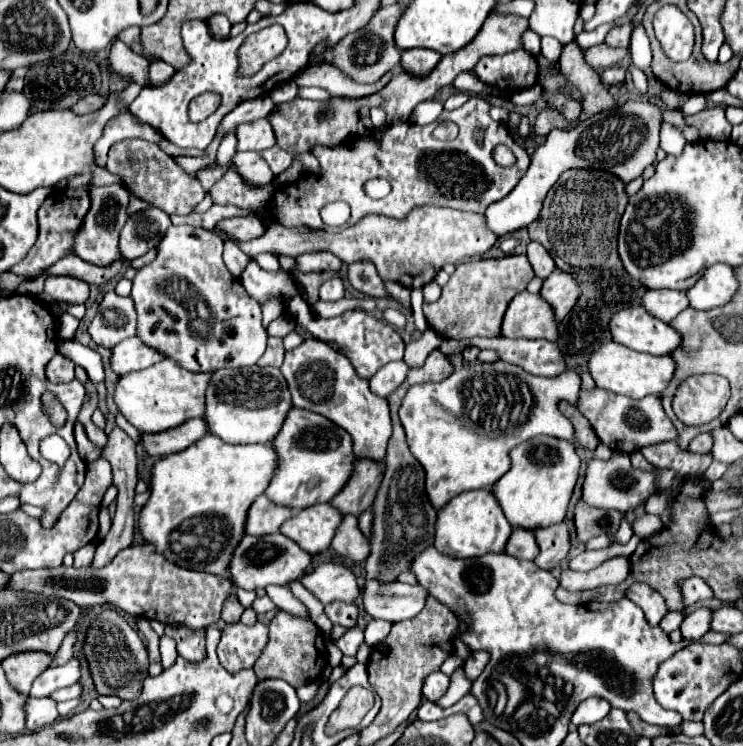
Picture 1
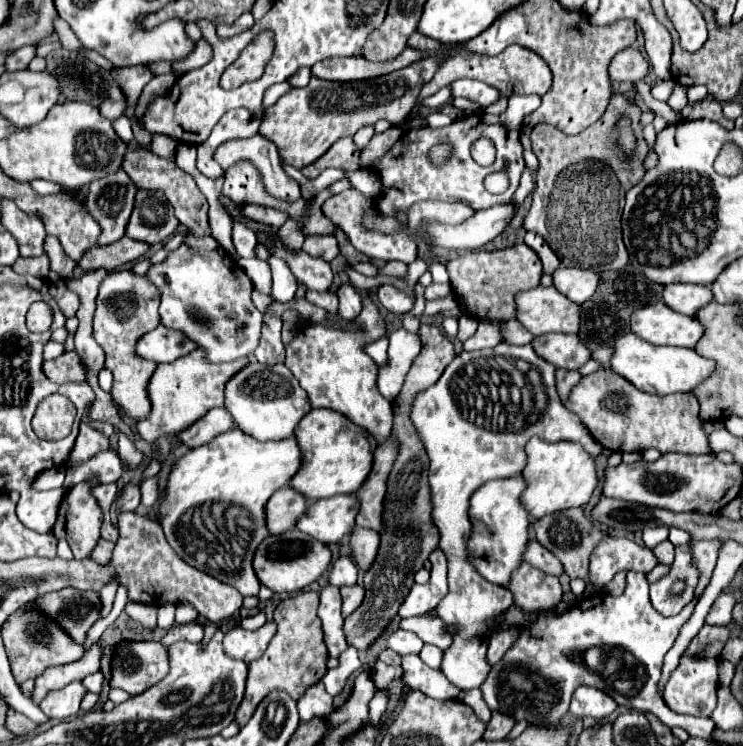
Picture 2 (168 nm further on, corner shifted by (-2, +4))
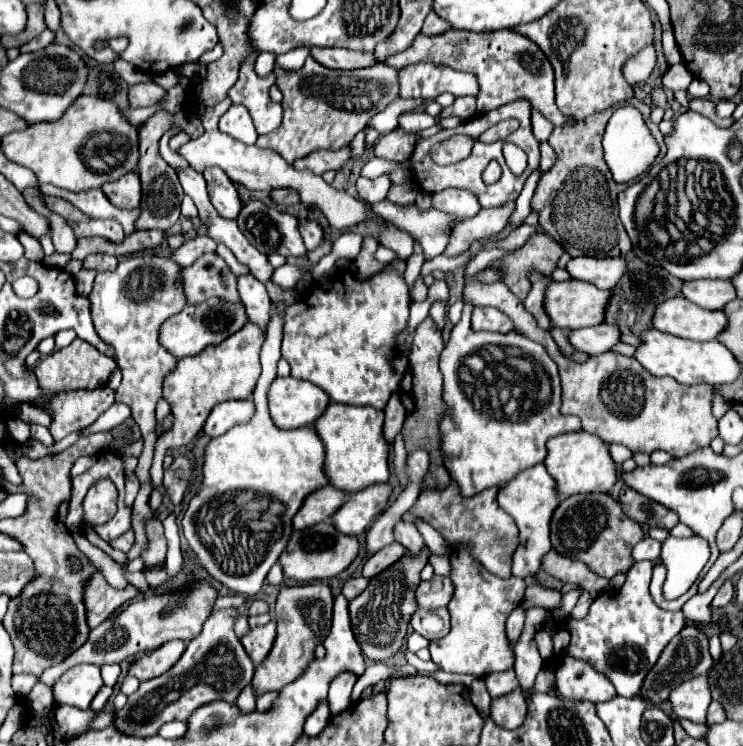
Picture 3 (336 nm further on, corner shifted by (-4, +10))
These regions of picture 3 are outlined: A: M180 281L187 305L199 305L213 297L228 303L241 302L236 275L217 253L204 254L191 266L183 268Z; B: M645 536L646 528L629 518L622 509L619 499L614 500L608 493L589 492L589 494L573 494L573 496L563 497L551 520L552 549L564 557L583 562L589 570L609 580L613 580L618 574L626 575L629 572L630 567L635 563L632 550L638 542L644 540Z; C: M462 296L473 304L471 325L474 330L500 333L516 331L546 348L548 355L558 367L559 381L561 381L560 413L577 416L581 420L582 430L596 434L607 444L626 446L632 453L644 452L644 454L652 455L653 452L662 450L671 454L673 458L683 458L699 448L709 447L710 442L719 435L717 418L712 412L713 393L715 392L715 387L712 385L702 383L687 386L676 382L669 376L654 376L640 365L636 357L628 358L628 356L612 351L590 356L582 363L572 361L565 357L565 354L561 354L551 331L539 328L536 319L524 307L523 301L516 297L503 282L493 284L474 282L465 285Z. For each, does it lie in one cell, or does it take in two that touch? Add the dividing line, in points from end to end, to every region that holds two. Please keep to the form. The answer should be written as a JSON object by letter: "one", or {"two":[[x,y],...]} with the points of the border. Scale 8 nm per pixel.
{"A":"one","B":"one","C":{"two":[[473,307],[489,305],[499,309],[510,318],[513,330]]}}

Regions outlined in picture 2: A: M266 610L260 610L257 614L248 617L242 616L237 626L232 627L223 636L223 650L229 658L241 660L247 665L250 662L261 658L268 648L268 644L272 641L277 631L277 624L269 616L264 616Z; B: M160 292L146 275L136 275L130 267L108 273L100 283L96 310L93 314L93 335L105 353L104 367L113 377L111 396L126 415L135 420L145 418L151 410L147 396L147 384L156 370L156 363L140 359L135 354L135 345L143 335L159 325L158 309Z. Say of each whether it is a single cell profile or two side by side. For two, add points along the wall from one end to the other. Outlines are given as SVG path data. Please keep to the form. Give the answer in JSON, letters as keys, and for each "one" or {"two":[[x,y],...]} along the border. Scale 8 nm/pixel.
{"A":{"two":[[269,619],[252,630],[245,629],[238,623]]},"B":"one"}

